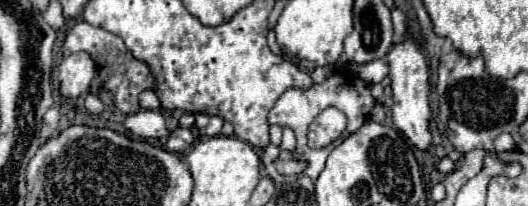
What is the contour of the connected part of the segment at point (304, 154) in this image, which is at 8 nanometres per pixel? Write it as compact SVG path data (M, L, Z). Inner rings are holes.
M334 73L332 77L328 77L324 83L320 85L312 85L310 89L306 91L300 91L300 89L290 89L286 91L278 101L276 105L272 107L272 111L268 113L268 123L276 123L276 125L284 125L284 127L290 127L294 133L296 133L296 149L292 151L292 159L302 159L302 163L306 163L306 171L304 175L316 179L320 175L320 171L324 169L324 161L326 157L330 155L332 151L332 145L324 147L324 149L310 149L306 145L306 131L310 127L310 123L314 121L314 117L318 113L322 113L324 109L328 107L336 107L340 109L346 117L348 117L348 127L346 131L332 143L334 147L340 145L348 135L352 135L354 131L358 131L362 127L362 123L370 117L370 111L372 111L372 95L370 95L370 89L368 89L368 83L364 83L360 77L344 77L342 73Z

